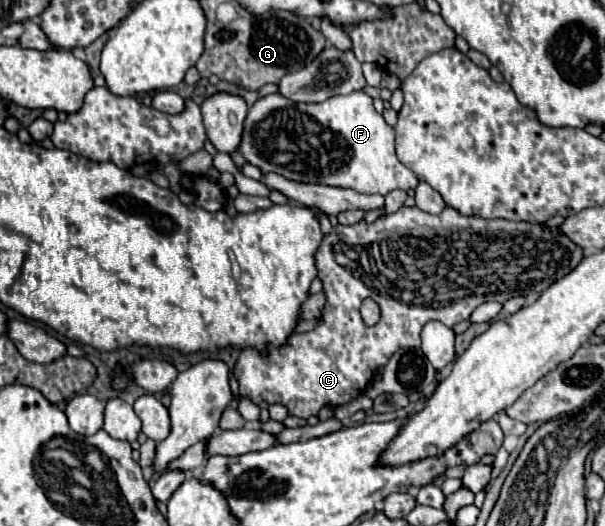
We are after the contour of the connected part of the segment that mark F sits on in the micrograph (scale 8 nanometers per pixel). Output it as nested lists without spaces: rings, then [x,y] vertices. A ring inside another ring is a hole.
[[[354,91],[350,95],[336,95],[324,103],[292,103],[290,99],[274,93],[258,99],[254,107],[248,111],[244,121],[244,135],[240,143],[240,153],[246,161],[262,173],[278,173],[290,181],[298,183],[320,183],[320,185],[336,185],[350,187],[360,193],[380,193],[386,195],[394,189],[416,189],[418,177],[412,169],[402,165],[396,157],[396,133],[384,121],[380,113],[376,113],[372,97],[364,91]]]

